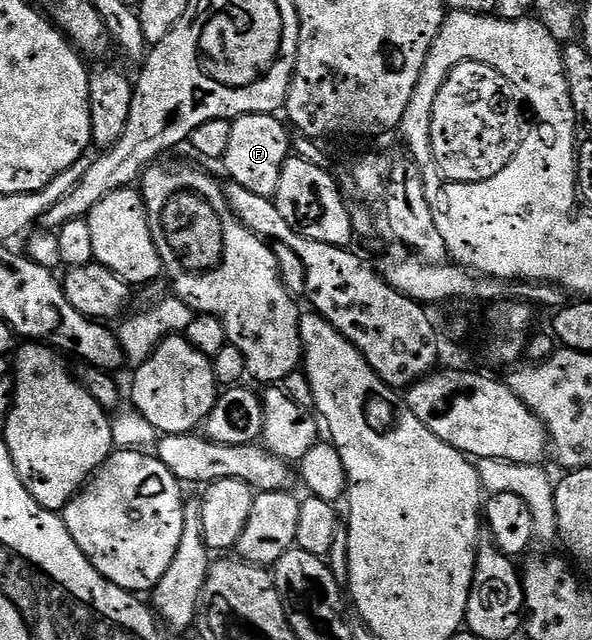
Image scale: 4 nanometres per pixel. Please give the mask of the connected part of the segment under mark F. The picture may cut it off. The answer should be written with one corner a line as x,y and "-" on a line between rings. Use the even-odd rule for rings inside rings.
242,114
230,124
232,136
224,159
224,167
230,173
229,181
248,188
248,192
256,192
256,196
274,198
277,195
280,172
292,154
291,131
287,123
279,118
274,114

